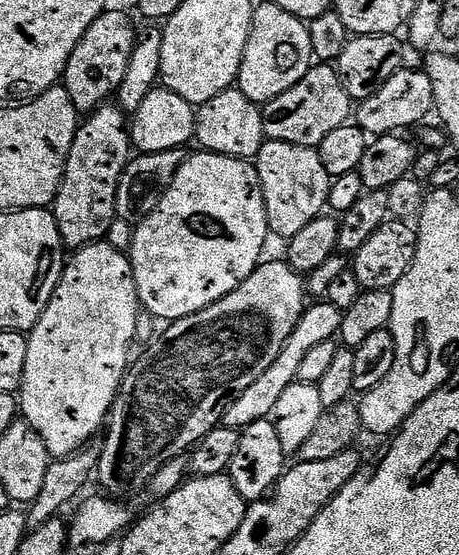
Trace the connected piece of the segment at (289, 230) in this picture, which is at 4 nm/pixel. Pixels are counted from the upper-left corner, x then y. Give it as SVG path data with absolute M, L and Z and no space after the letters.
M266 141L254 160L264 194L268 229L273 236L281 235L284 241L306 229L310 221L319 219L328 203L330 177L320 160L320 152L314 147L274 143Z

